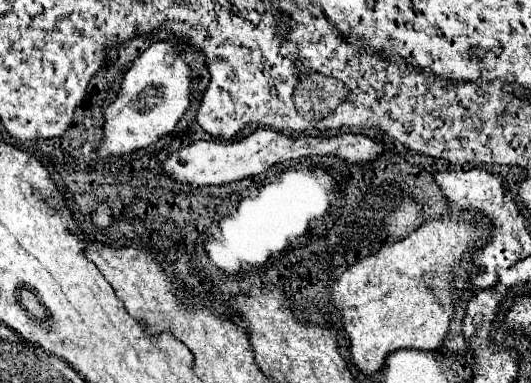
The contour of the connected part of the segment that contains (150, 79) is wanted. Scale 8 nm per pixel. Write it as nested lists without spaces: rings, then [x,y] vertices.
[[[159,41],[145,49],[129,67],[117,97],[105,109],[103,139],[97,147],[99,159],[129,155],[171,133],[189,107],[189,75],[191,69],[187,67],[177,45]]]

